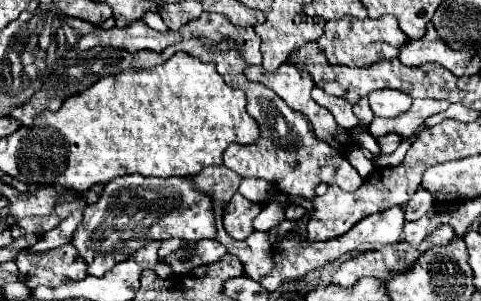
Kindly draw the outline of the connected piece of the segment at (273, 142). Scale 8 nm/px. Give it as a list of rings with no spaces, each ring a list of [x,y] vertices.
[[[253,83],[253,87],[255,89],[251,91],[251,99],[247,99],[247,113],[259,123],[261,135],[251,145],[229,147],[223,155],[225,167],[233,169],[241,177],[261,177],[289,195],[307,199],[315,197],[313,189],[319,183],[339,185],[345,191],[355,191],[363,183],[357,169],[353,169],[351,163],[335,147],[313,135],[313,127],[309,127],[305,115],[293,111],[263,83]]]

